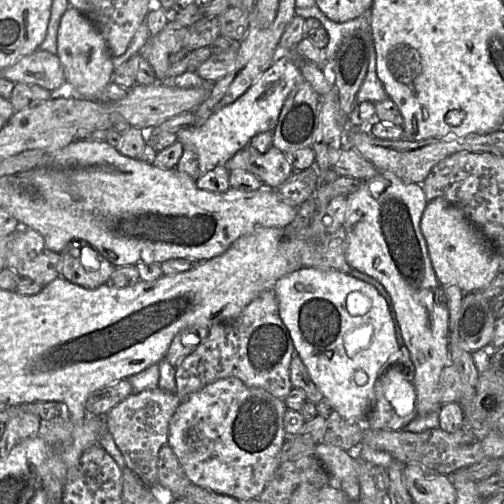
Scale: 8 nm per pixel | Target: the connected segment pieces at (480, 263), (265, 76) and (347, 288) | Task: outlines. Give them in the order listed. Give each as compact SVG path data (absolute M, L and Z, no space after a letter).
M437 197L427 202L420 227L441 286L457 286L464 293L480 291L500 272L500 257L493 244L462 209L445 198Z
M278 53L271 66L233 103L213 113L204 125L178 132L177 141L196 152L200 176L225 165L257 134L273 131L287 96L303 79L292 60Z
M312 267L300 268L282 277L274 285L272 292L275 294L278 302L279 316L287 327L293 341L295 351L307 368L311 380L320 389L323 396L331 403L334 410L337 411L345 420L349 422L364 423L366 415L375 399L376 384L383 371L390 366L388 364L389 360L393 359L393 356L395 356L399 351L393 319L385 298L373 285L365 281L335 270L320 270Z

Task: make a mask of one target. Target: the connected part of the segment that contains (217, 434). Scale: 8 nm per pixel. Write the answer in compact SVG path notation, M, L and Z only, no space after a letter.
M236 377L220 379L212 384L205 386L180 403L170 421L168 444L173 450L174 454L177 456L186 476L193 485L213 491L220 495L230 496L239 501L250 501L258 499L263 493L265 486L274 477L274 474L280 465L280 452L288 436L284 429L284 415L286 411L287 406L284 400L274 397L266 390L261 388L248 387Z

